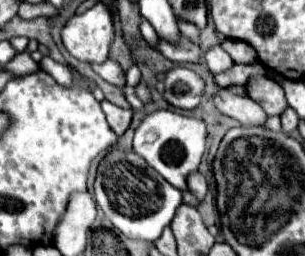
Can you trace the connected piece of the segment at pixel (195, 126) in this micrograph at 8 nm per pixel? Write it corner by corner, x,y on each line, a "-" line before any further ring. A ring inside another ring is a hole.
154,111
144,117
134,135
134,151
156,169
170,185
186,189
186,177
198,171
198,165
204,155
206,143
206,125
196,117
186,117
174,111

